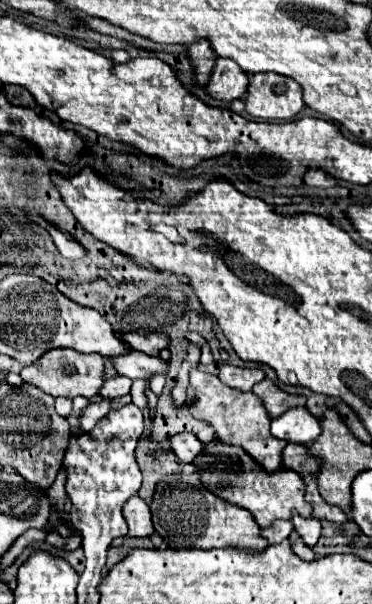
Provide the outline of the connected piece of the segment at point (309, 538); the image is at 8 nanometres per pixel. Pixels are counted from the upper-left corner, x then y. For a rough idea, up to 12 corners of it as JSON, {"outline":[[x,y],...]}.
{"outline":[[294,515],[292,523],[308,547],[318,543],[318,519]]}

